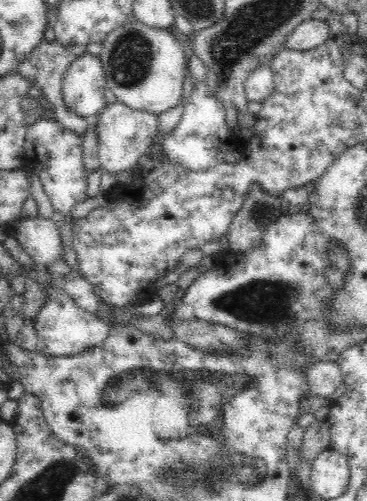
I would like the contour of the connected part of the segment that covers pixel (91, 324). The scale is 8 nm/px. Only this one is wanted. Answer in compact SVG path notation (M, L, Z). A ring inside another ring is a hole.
M44 285L46 303L35 315L33 322L37 336L37 350L52 357L62 357L82 353L85 349L103 345L110 335L109 322L98 319L98 316L84 311L61 289Z

